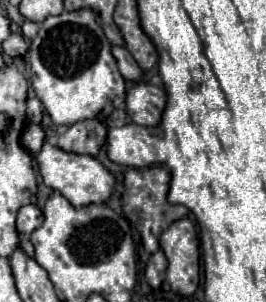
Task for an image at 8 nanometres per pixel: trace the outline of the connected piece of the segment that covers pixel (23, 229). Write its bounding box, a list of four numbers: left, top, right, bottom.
[16,204,42,236]

